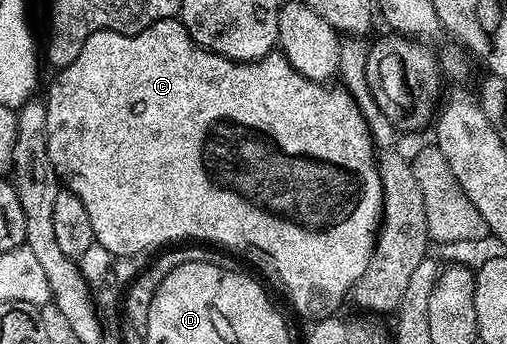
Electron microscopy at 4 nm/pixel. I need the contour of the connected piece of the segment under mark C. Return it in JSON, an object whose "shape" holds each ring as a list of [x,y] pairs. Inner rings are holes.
{"shape":[[[177,17],[165,18],[159,22],[153,22],[148,28],[144,28],[139,34],[121,34],[115,30],[97,30],[88,40],[84,40],[84,48],[80,48],[80,56],[72,60],[72,64],[61,67],[57,71],[54,83],[50,86],[50,91],[44,94],[46,103],[46,115],[48,116],[48,156],[52,160],[52,168],[58,174],[59,183],[65,189],[70,190],[83,201],[85,211],[92,222],[92,232],[94,241],[103,245],[113,256],[128,256],[129,254],[146,254],[154,250],[157,246],[166,246],[169,242],[182,242],[185,238],[195,238],[198,242],[215,242],[218,246],[227,246],[230,250],[255,250],[262,258],[270,261],[272,269],[278,273],[280,281],[286,285],[286,294],[290,297],[290,302],[294,305],[294,310],[298,314],[303,314],[306,318],[321,320],[339,313],[342,301],[351,297],[355,284],[364,276],[364,268],[368,268],[370,254],[374,251],[374,240],[378,237],[378,228],[382,225],[382,181],[378,171],[378,159],[374,142],[370,139],[370,126],[366,123],[366,118],[362,115],[360,107],[354,103],[354,98],[346,90],[341,90],[335,84],[323,84],[313,82],[311,78],[306,78],[282,55],[281,52],[271,52],[263,58],[253,60],[235,60],[225,58],[219,54],[214,54],[204,47],[198,46],[188,31],[184,29],[181,21]]]}

